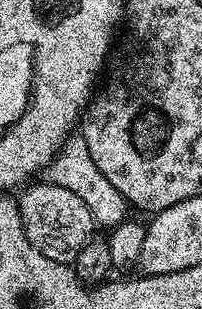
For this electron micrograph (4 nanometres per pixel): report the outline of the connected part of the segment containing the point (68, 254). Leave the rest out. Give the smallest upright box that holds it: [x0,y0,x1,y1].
[18,182,94,265]

